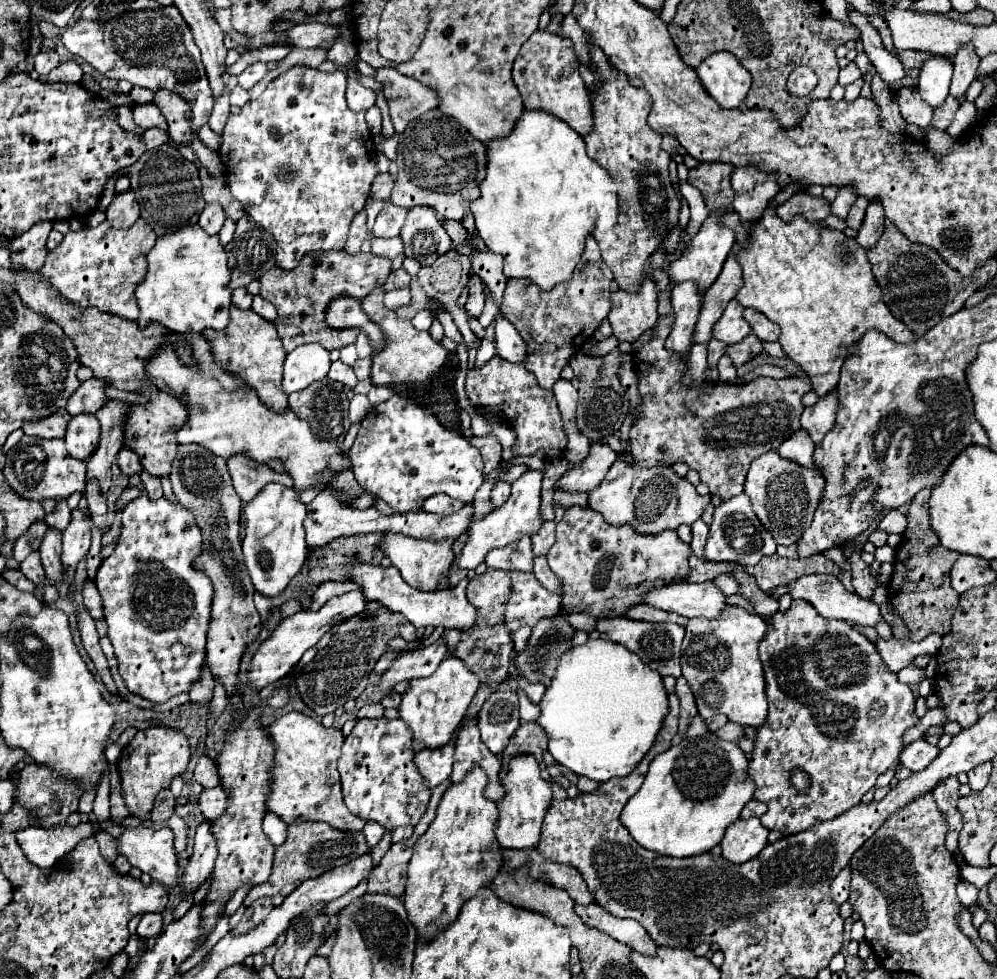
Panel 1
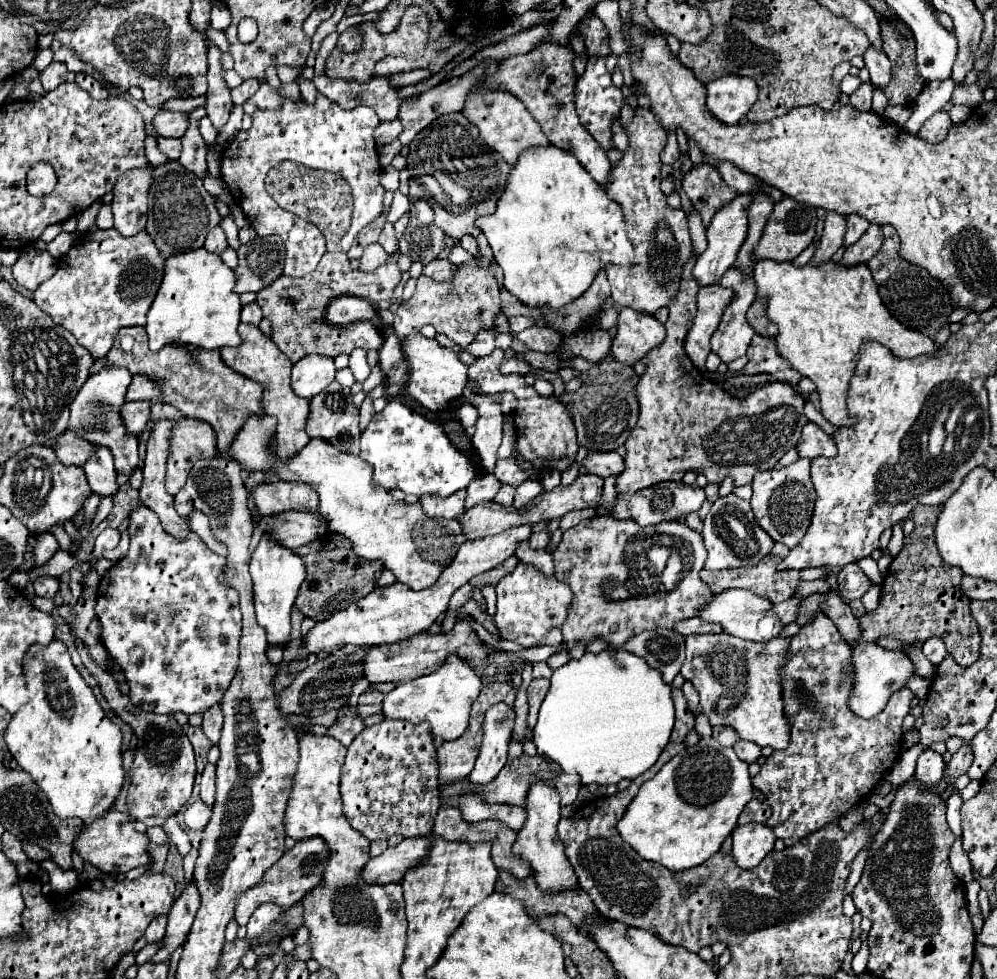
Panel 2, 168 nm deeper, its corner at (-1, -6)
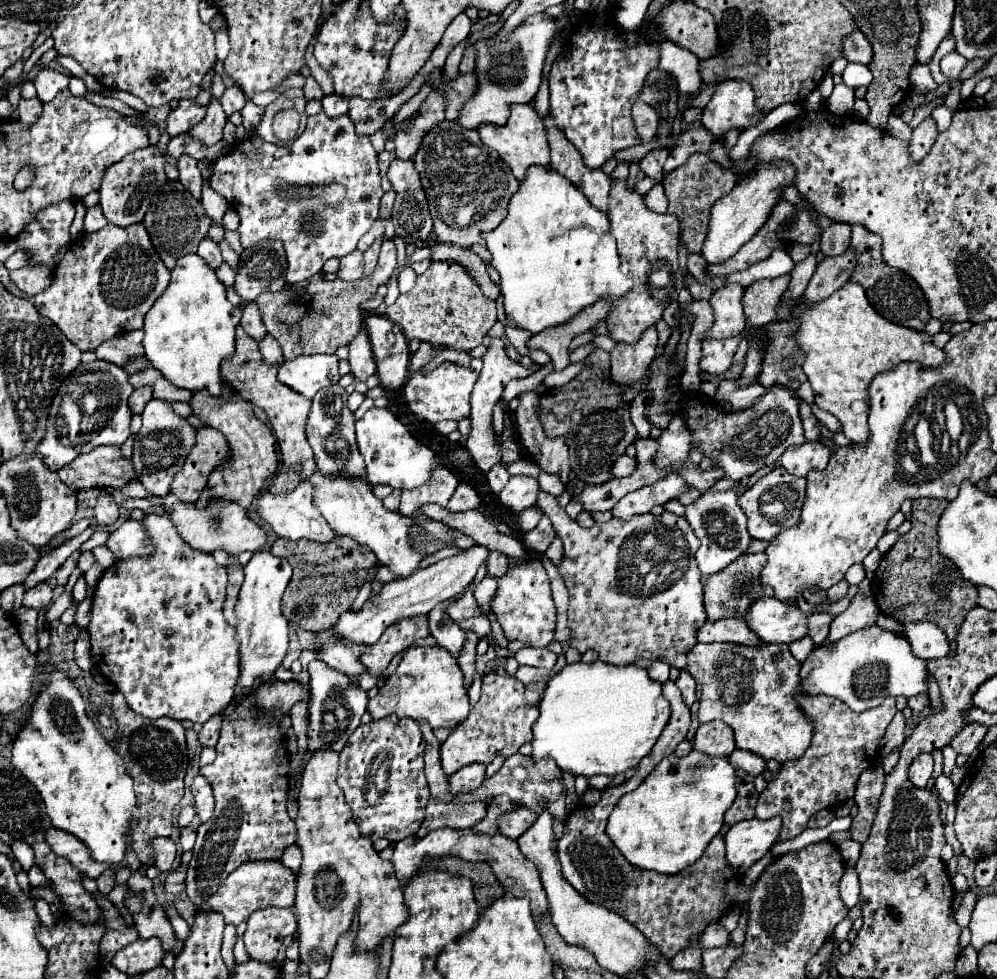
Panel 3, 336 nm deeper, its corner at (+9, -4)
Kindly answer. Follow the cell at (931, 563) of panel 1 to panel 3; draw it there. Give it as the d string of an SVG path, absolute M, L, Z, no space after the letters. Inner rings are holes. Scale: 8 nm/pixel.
M945 499L913 501L911 511L913 527L889 549L889 553L883 555L879 569L875 571L875 577L871 581L871 591L875 595L881 613L895 617L899 623L935 621L947 633L953 653L955 641L951 641L951 637L955 635L955 629L959 629L959 625L963 623L967 611L971 611L977 605L977 587L963 581L953 561L943 557L937 549L939 543L937 523L945 509L947 509Z

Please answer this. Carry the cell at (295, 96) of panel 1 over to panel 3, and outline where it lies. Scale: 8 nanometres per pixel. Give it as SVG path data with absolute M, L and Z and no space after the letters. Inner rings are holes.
M319 113L315 117L309 117L307 129L289 145L273 145L265 143L259 137L237 141L233 145L233 151L227 157L221 157L213 163L213 175L209 179L211 187L223 195L233 209L239 215L239 235L241 245L251 247L259 243L261 239L279 239L285 245L287 253L287 283L293 285L297 281L309 279L317 273L321 273L321 267L331 257L345 257L357 249L357 241L373 227L377 213L379 213L379 201L383 197L381 189L381 175L377 167L377 153L369 141L369 137L361 137L355 133L353 121L349 117L337 117L329 119L325 113ZM331 183L339 183L345 187L345 197L337 205L337 209L325 205L319 199L301 199L291 201L287 197L277 195L281 189L293 189L293 187L327 187Z

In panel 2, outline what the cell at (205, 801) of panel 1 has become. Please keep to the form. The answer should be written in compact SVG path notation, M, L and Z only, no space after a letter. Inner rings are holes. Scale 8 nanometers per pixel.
M197 799L195 803L191 803L185 811L185 825L189 829L197 829L197 831L203 831L205 825L209 823L211 819L211 807L207 803L203 803L201 799Z

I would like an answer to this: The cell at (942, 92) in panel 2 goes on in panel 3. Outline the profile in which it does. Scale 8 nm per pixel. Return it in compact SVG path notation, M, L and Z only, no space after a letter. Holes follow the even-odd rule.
M951 51L942 58L940 66L943 75L957 79L961 75L961 71L967 67L967 59L963 55L959 55L957 51Z

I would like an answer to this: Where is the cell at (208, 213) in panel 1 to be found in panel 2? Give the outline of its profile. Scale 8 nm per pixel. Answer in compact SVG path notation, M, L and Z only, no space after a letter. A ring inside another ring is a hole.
M217 225L217 227L213 227L213 229L209 231L209 235L207 235L207 239L205 239L205 249L211 251L211 253L221 253L225 247L227 247L225 233L223 233L223 229Z

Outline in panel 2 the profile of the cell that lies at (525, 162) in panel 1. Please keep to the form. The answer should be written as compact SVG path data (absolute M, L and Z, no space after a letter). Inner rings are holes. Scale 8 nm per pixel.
M557 145L525 149L511 167L505 189L497 199L495 213L479 217L475 223L481 227L493 249L495 261L503 269L505 289L529 307L551 305L559 309L577 299L577 295L583 295L597 271L605 265L613 263L627 267L627 263L633 261L633 245L627 239L621 207L605 195L603 187L599 187L569 149Z

